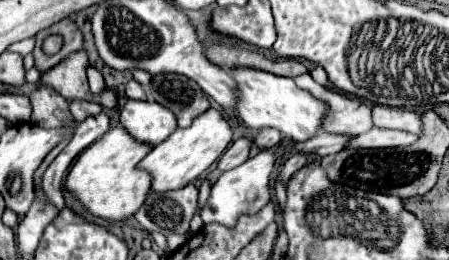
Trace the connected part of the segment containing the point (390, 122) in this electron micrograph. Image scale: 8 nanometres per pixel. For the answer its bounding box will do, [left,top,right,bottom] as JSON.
[372,105,424,133]

